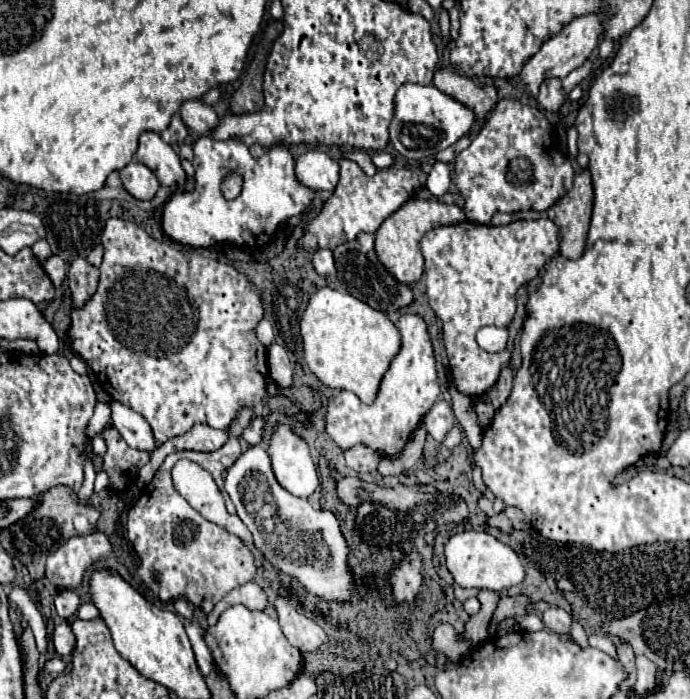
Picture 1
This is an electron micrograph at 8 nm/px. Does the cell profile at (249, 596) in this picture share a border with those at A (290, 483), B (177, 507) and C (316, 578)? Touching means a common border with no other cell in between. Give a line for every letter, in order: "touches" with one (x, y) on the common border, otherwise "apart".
A: apart
B: touches (227, 593)
C: apart

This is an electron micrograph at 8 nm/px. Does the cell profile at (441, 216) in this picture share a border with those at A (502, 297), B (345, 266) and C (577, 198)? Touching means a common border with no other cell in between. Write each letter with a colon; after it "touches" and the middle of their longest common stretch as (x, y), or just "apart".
A: touches (427, 232)
B: touches (389, 272)
C: apart

